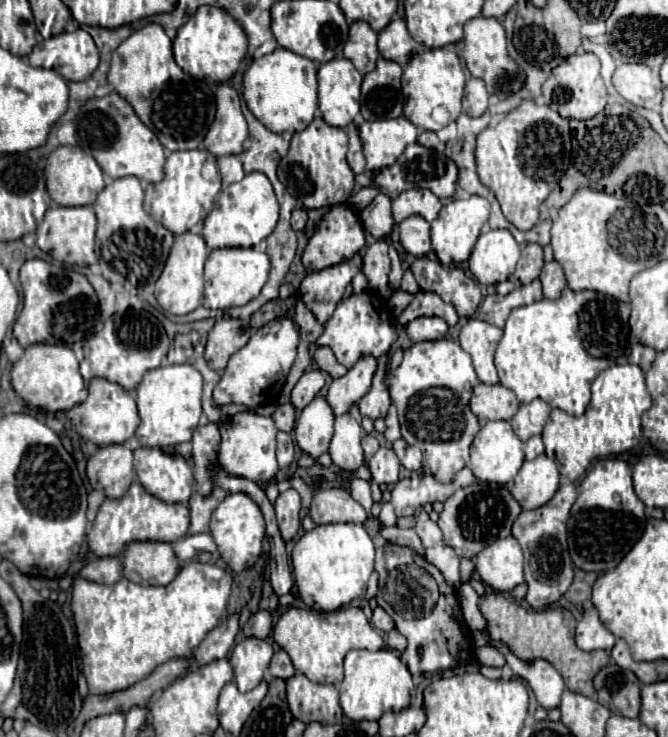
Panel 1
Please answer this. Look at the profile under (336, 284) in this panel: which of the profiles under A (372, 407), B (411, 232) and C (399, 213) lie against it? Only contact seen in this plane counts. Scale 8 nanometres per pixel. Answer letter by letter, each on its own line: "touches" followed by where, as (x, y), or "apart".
A: apart
B: apart
C: apart

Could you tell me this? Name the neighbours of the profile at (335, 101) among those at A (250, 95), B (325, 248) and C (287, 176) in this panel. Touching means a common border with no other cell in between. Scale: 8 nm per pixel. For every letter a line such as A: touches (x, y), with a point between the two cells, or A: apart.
A: touches (317, 89)
B: apart
C: touches (330, 124)

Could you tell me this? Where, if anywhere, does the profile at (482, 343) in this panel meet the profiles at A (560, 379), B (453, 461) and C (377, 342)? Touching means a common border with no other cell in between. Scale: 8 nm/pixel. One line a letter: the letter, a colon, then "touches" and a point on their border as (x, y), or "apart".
A: touches (494, 356)
B: touches (470, 357)
C: apart

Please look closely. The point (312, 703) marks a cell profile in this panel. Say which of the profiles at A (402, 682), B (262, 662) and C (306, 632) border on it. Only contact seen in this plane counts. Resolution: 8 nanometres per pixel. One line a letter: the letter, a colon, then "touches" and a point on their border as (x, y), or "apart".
A: touches (339, 703)
B: apart
C: touches (315, 682)

